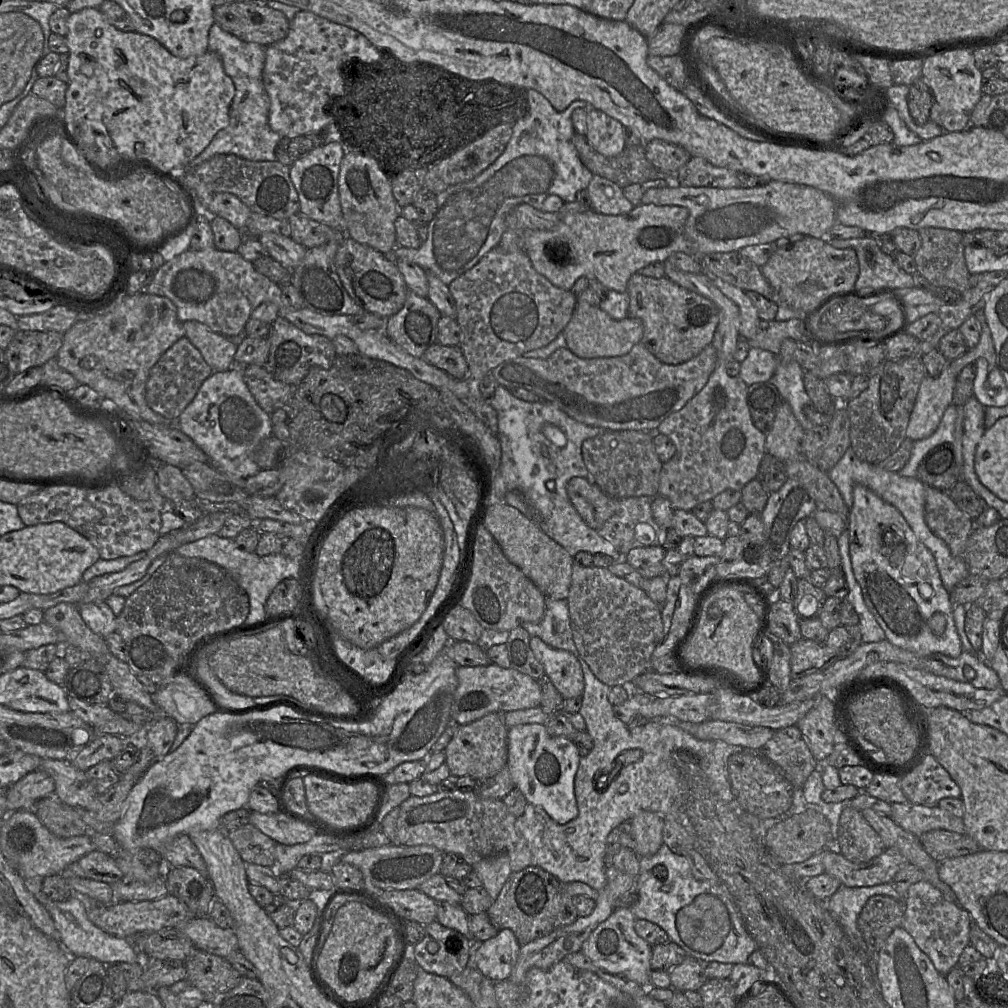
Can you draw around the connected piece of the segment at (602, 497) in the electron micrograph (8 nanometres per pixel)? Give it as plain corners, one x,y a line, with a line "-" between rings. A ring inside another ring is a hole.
573,477
566,486
569,499
585,523
599,530
617,511
617,499
585,478

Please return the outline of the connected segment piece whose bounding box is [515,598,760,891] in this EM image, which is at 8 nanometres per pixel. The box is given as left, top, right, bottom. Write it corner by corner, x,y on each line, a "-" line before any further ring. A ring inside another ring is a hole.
546,598
543,619
538,623
525,622
521,626
528,631
530,636
539,637
549,646
571,652
581,664
585,687
579,713
585,720
586,731
593,738
594,746
588,755
581,757
575,776
574,794
579,811
577,817
566,824
559,824
541,806
528,803
524,813
517,818
515,827
527,841
532,853
533,866
542,868
564,883
584,882
596,891
600,891
607,883
606,840
612,829
623,822
629,822
642,811
656,812
664,819
686,821
686,796
690,795
690,788
701,774
708,780
709,789
731,805
733,792
728,773
729,757
735,753
760,754
760,749
731,745
722,740
700,740
679,728
676,723
648,721
643,726
629,729
627,724
614,714
614,706
608,700
611,687
593,674
574,643
567,599
-
630,749
640,749
643,756
639,761
621,767
621,763
617,762
617,757

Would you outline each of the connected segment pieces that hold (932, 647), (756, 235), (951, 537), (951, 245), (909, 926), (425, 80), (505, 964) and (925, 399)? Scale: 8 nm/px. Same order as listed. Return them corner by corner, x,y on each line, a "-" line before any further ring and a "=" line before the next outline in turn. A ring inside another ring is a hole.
857,484
853,488
848,531
849,552
855,578
866,606
885,632
887,640
919,655
941,653
952,658
959,657
963,648
954,621
954,603
942,583
933,554
916,537
901,512
869,488
-
881,526
888,526
899,534
901,543
897,544
897,548
881,548
-
920,583
931,585
933,594
929,599
920,594
-
936,612
942,612
946,616
946,628
941,635
936,635
930,627
930,620
=
776,180
768,181
765,185
754,188
723,189
685,186
651,188
643,194
641,204
674,205
687,208
689,217
685,223
685,235
693,244
696,256
715,252
740,251
746,246
771,243
795,234
827,238
829,230
836,223
836,202
830,195
811,186
=
926,486
925,522
931,532
948,545
953,556
964,558
974,523
954,503
949,491
=
924,227
919,230
921,247
914,255
917,272
929,283
937,287
956,289
960,293
970,288
968,271
962,241
962,233
956,230
936,227
=
927,881
911,885
904,900
906,911
902,927
911,935
919,949
929,957
935,969
946,976
958,967
960,955
970,945
970,927
974,922
965,909
946,900
942,893
=
381,50
379,60
372,64
352,60
352,71
355,68
359,69
355,75
352,75
352,72
350,74
350,66
346,68
346,94
335,96
326,105
326,112
332,117
333,123
338,129
341,142
344,144
344,153
346,153
346,151
359,151
362,154
373,157
378,161
382,170
389,178
396,177
400,172
406,169
415,170
419,168
428,168
432,164
438,163
455,152
463,149
491,129
502,124
514,124
517,120
523,118
528,112
528,102
526,100
527,89
502,84
494,80
469,80
428,62
401,61
388,51
=
510,929
477,945
472,950
472,966
494,982
508,980
512,974
521,945
=
948,363
938,377
926,375
922,379
907,425
906,438
918,441
936,431
945,410
952,404
957,376

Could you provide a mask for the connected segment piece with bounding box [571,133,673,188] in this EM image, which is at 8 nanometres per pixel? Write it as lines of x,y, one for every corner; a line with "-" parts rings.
574,133
571,140
581,162
593,175
606,178
620,188
673,175
655,167
647,159
643,145
626,146
620,154
608,158
596,152
585,135

